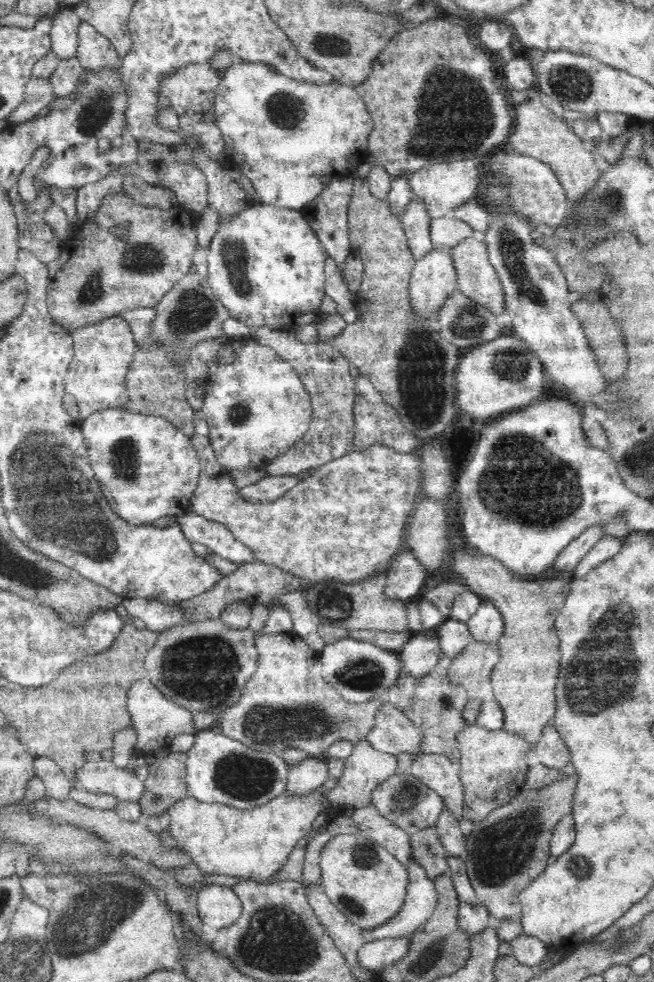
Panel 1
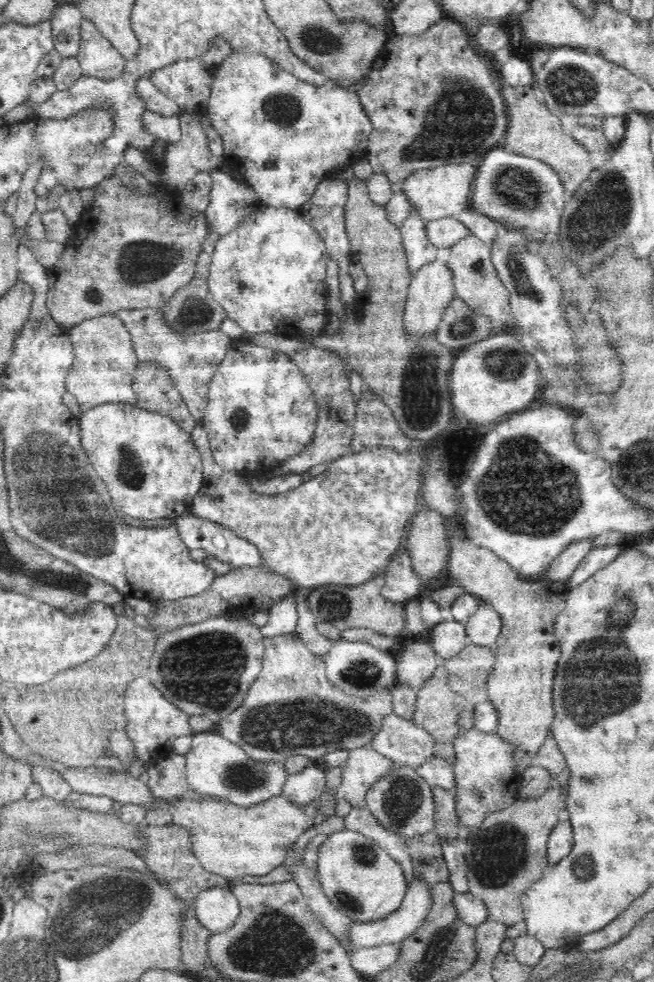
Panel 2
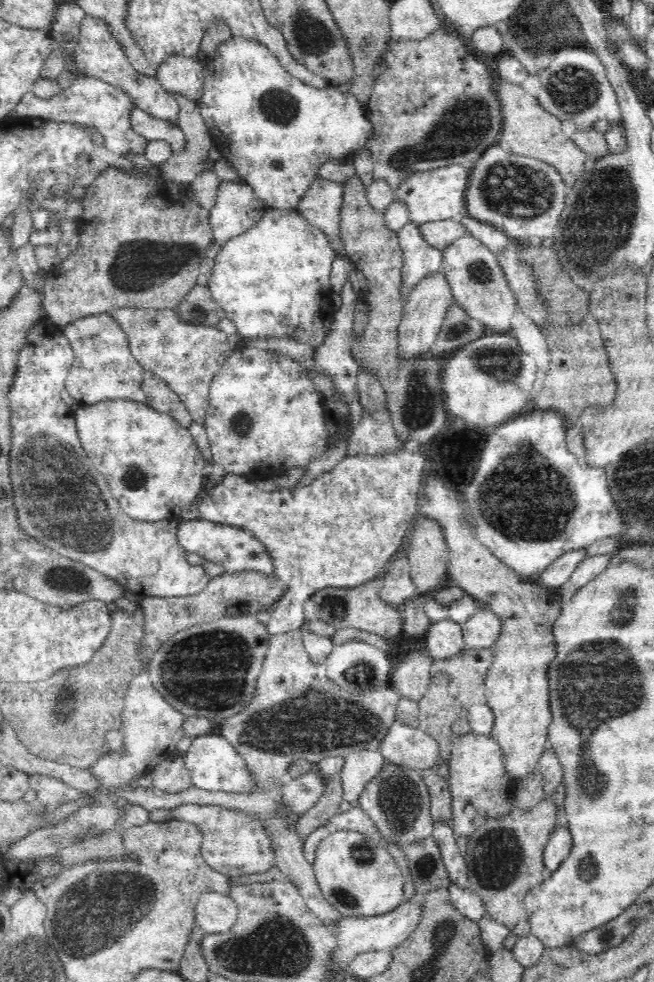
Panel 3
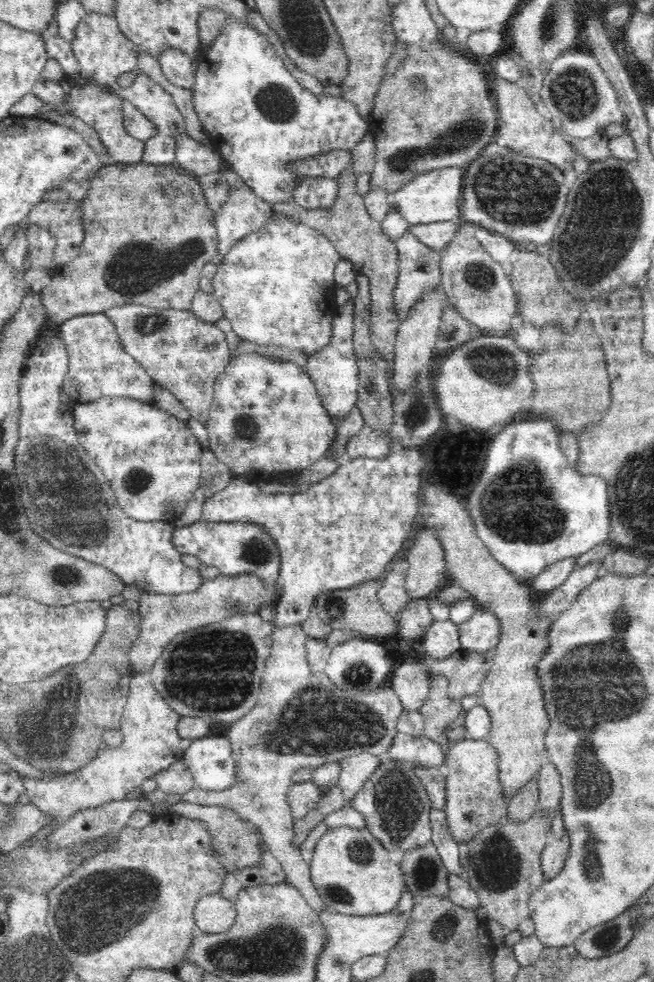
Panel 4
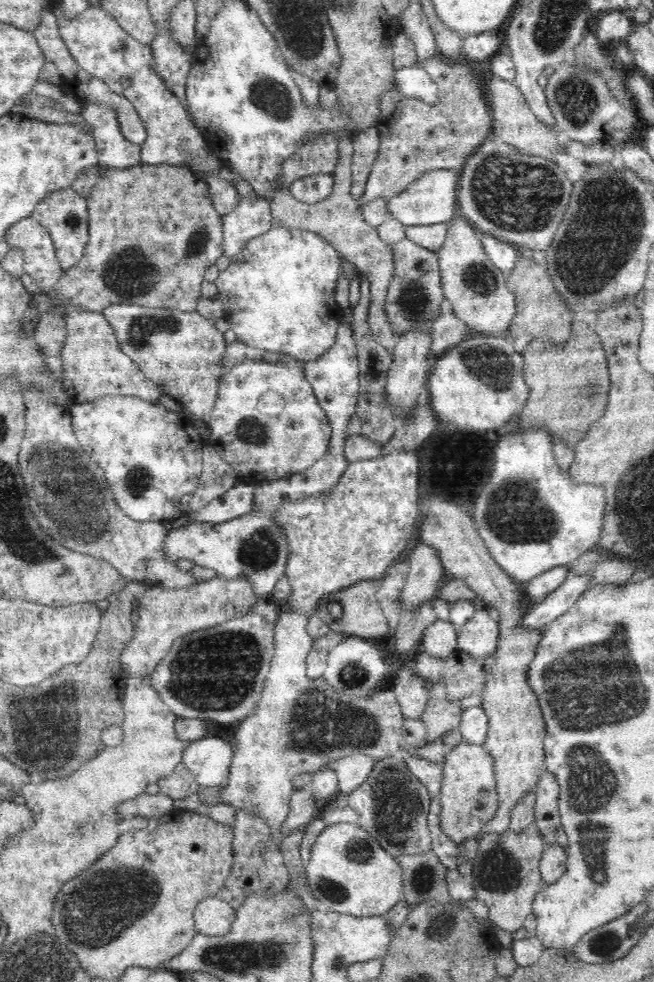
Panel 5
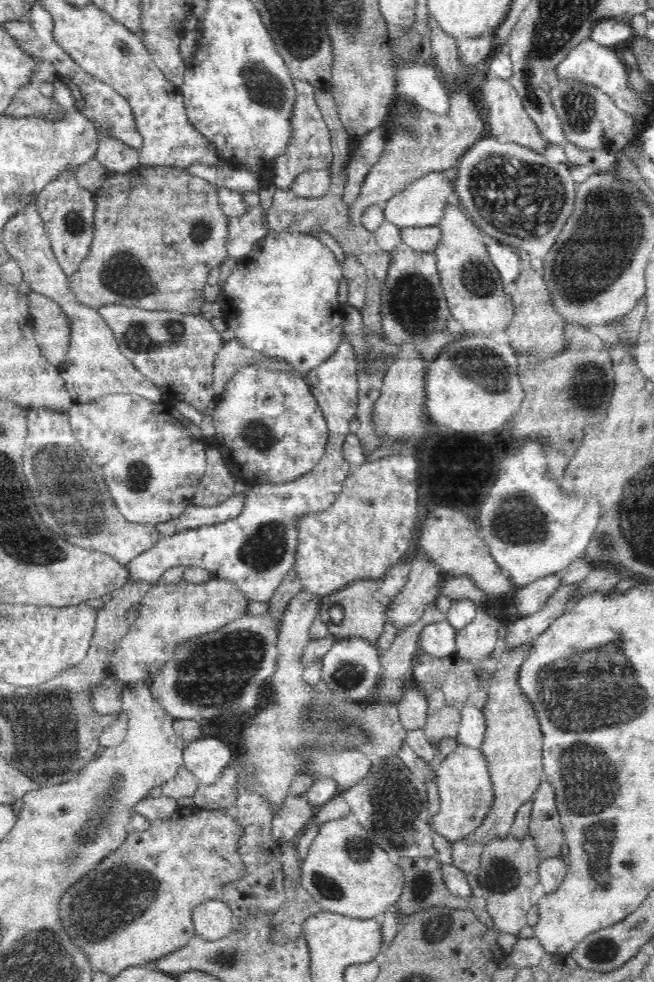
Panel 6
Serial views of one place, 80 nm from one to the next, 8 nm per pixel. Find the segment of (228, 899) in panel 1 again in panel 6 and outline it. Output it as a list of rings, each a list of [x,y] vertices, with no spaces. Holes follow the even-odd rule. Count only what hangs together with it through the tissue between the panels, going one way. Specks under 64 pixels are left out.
[[[219,898],[206,900],[194,908],[192,921],[195,934],[204,940],[220,940],[234,928],[235,919],[231,909]]]

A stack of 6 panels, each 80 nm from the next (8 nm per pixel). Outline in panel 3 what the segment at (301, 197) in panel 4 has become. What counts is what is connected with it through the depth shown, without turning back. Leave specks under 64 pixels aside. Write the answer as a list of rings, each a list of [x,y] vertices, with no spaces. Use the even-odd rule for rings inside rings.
[[[318,176],[300,199],[296,210],[312,226],[324,231],[330,245],[336,251],[336,256],[346,258],[347,252],[339,239],[342,203],[343,186],[341,183]]]

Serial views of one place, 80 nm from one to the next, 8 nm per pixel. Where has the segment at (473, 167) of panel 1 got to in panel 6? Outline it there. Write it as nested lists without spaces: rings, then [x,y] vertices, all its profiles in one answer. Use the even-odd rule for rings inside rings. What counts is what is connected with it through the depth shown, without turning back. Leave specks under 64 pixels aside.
[[[433,172],[408,183],[404,190],[396,193],[386,201],[384,216],[400,228],[436,226],[444,214],[445,206],[455,197],[454,180],[442,176],[441,172]]]

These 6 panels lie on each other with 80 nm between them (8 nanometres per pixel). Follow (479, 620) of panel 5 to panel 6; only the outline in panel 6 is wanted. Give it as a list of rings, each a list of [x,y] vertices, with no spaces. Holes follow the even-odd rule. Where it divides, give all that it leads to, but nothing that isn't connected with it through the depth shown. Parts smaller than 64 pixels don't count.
[[[482,607],[474,620],[456,630],[455,652],[465,662],[482,661],[494,650],[502,621],[490,616]]]

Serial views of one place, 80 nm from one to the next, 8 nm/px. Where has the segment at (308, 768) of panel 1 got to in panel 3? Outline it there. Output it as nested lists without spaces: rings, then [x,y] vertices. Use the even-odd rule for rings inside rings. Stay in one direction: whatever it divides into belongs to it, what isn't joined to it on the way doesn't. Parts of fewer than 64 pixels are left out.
[[[315,770],[301,778],[288,780],[281,789],[283,803],[296,815],[304,815],[320,801],[325,792],[325,784],[326,780]]]

